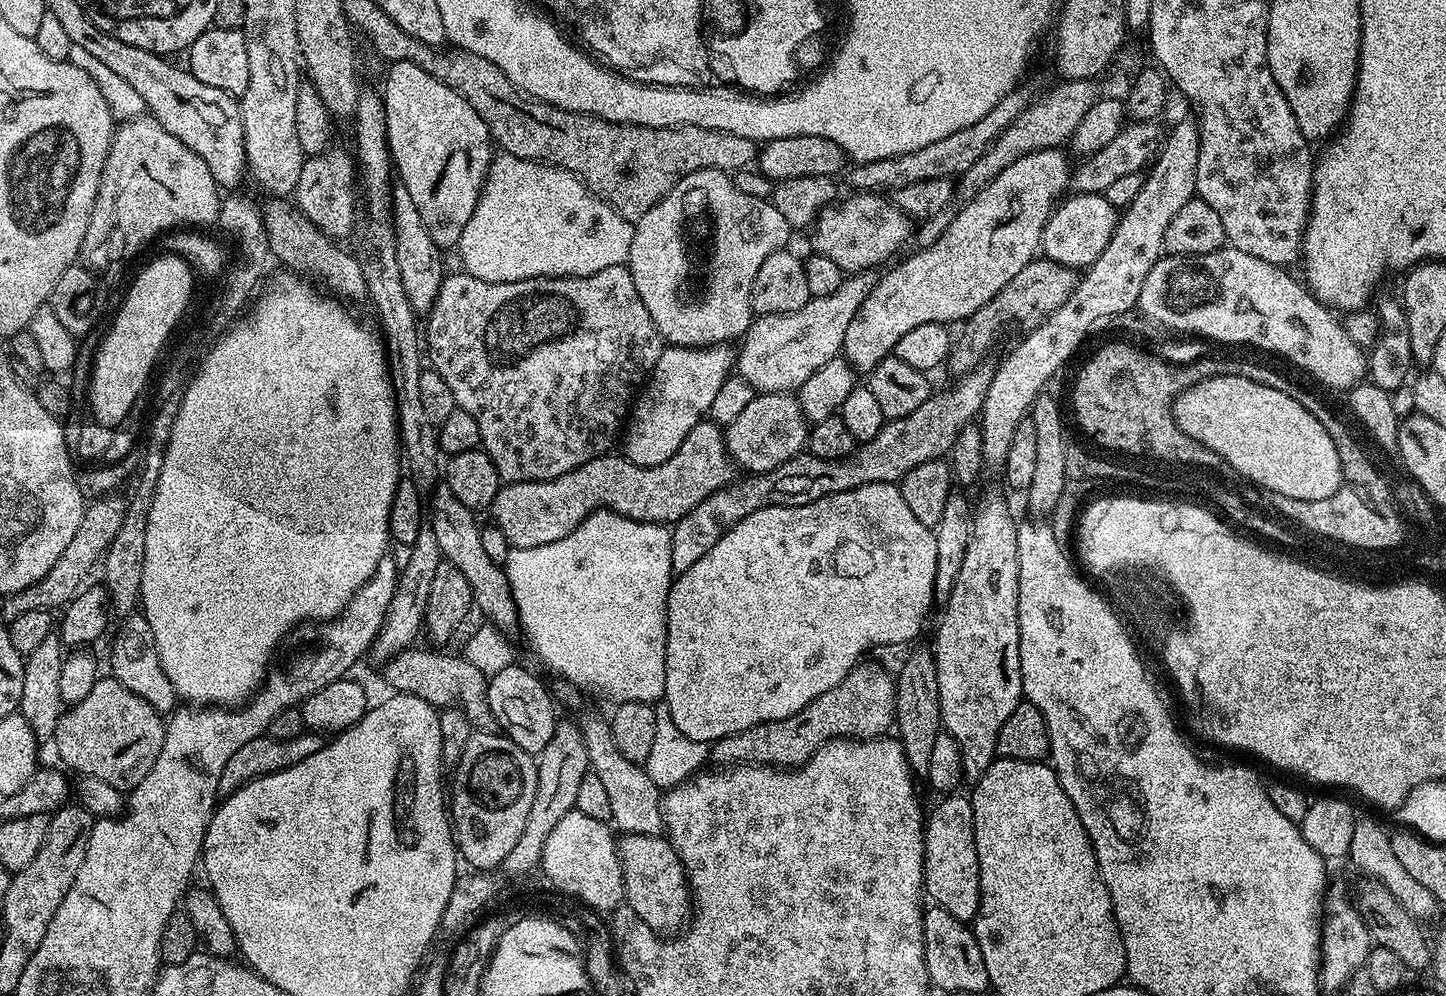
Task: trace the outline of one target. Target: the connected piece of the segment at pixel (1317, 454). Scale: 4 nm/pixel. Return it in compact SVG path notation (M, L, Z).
M1225 375L1211 376L1194 386L1190 386L1172 401L1172 417L1176 420L1177 426L1190 438L1194 438L1202 446L1216 448L1218 453L1229 455L1230 459L1232 459L1232 464L1237 464L1241 471L1248 472L1250 478L1264 480L1266 487L1280 488L1280 493L1288 496L1328 496L1328 491L1335 487L1336 464L1340 460L1338 458L1338 450L1334 450L1334 442L1330 438L1330 434L1326 434L1326 426L1322 426L1322 422L1318 422L1315 411L1309 408L1308 412L1308 408L1304 404L1292 404L1292 398L1291 395L1284 393L1282 390L1274 390L1269 384L1250 382L1250 378Z

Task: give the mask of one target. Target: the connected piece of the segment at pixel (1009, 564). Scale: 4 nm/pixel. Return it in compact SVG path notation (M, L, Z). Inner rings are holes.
M992 492L984 500L984 505L975 509L972 518L972 537L966 546L966 558L962 558L962 570L958 570L958 578L954 582L954 590L950 598L943 601L944 613L940 616L940 625L936 628L936 648L934 655L936 658L936 673L938 674L938 698L940 699L940 718L943 731L948 732L958 742L960 753L962 754L962 770L964 780L975 782L982 778L982 774L997 759L996 743L998 742L998 730L1002 730L1002 722L1014 714L1014 710L1022 703L1024 687L1022 686L1022 670L1020 669L1020 627L1018 626L1018 538L1016 529L1018 520L1012 517L1012 512L1008 509L1008 504L999 496Z

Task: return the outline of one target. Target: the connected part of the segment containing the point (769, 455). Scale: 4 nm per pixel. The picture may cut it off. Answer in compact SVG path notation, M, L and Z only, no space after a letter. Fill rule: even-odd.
M765 392L757 394L746 410L734 418L723 429L724 441L728 447L728 455L737 465L740 464L748 474L769 472L782 462L801 455L808 443L810 421L800 407L800 401L795 395L786 392Z

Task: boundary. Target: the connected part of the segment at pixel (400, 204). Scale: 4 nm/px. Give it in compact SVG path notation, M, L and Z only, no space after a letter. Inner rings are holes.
M397 183L392 189L392 225L394 226L394 254L398 254L398 271L402 273L402 290L406 290L406 299L417 314L427 317L428 311L438 298L438 290L442 286L446 269L442 250L430 238L430 230L426 230L426 222L422 222L422 214L418 214L418 206L410 198L410 190Z

